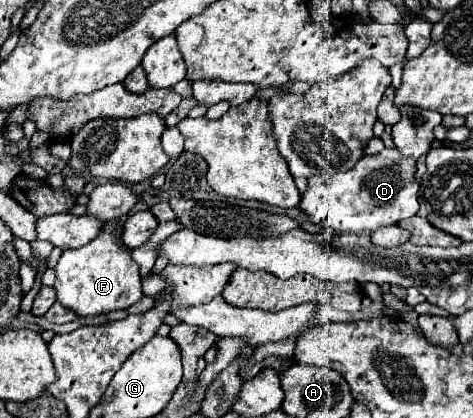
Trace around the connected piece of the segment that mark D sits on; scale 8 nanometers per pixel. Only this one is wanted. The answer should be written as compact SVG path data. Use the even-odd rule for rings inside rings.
M385 148L379 154L363 156L351 170L335 176L311 176L299 208L311 222L329 226L337 232L375 232L377 228L411 218L419 210L419 184L413 180L415 164L399 156L397 148Z

